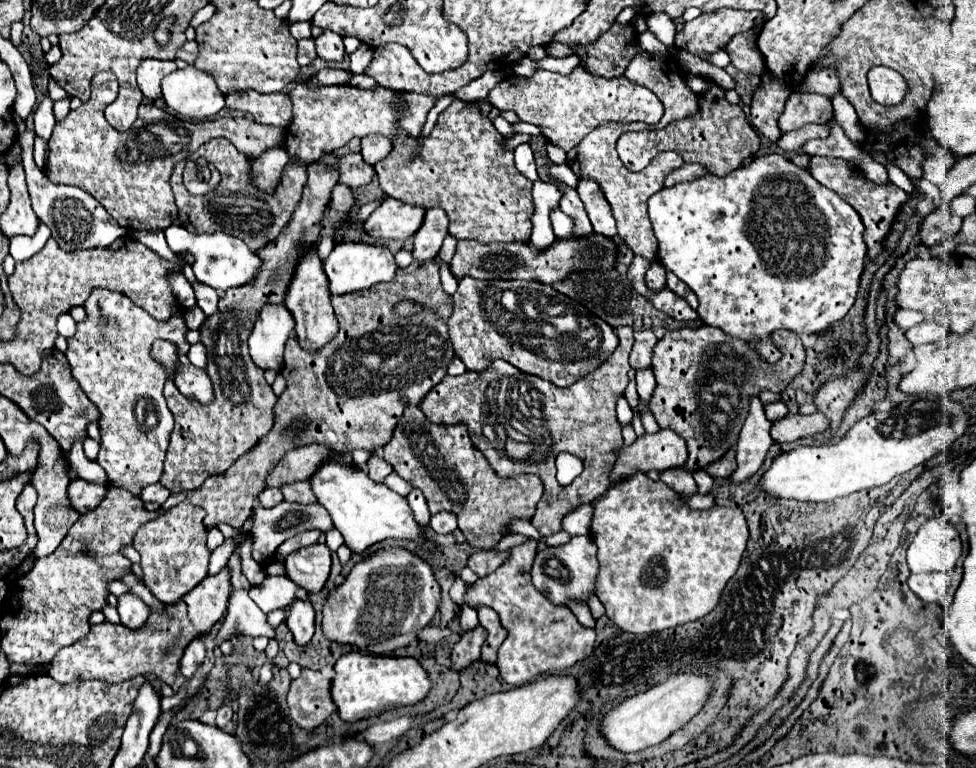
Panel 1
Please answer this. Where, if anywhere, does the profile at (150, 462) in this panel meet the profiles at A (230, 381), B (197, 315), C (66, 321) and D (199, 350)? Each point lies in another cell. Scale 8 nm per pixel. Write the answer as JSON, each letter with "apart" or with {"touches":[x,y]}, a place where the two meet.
{"A":{"touches":[170,432]},"B":{"touches":[186,320]},"C":{"touches":[74,332]},"D":{"touches":[190,360]}}

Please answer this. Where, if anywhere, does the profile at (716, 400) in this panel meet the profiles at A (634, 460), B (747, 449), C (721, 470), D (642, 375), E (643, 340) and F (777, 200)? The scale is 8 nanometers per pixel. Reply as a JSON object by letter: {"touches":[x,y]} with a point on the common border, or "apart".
{"A":{"touches":[682,439]},"B":{"touches":[744,420]},"C":{"touches":[720,456]},"D":{"touches":[655,384]},"E":{"touches":[652,352]},"F":{"touches":[752,344]}}

